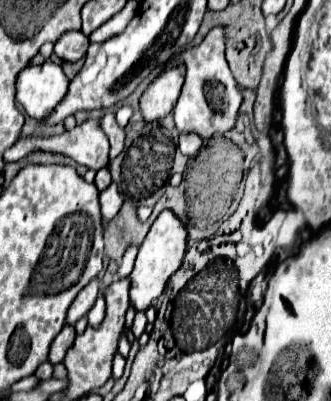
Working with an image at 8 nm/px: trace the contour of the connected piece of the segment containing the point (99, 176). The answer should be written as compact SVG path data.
M107 167L101 168L97 171L94 183L100 192L105 190L111 184L111 182L112 177Z

